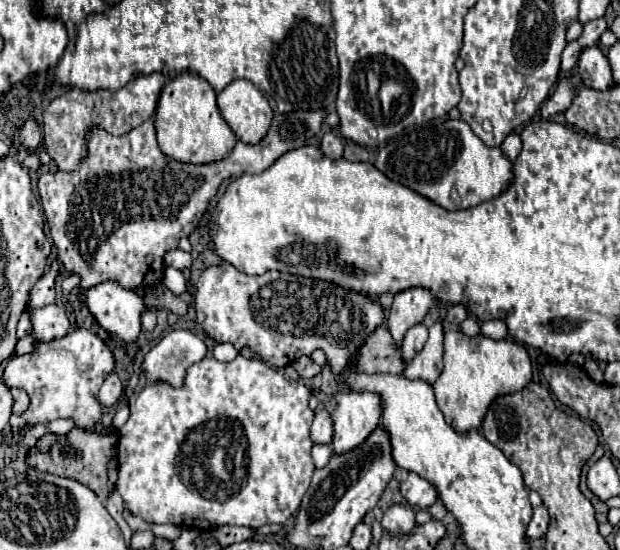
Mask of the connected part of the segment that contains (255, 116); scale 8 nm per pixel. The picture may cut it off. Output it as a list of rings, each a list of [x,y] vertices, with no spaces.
[[[233,80],[225,86],[217,94],[217,106],[235,136],[245,144],[261,142],[271,126],[273,110],[249,80]]]

